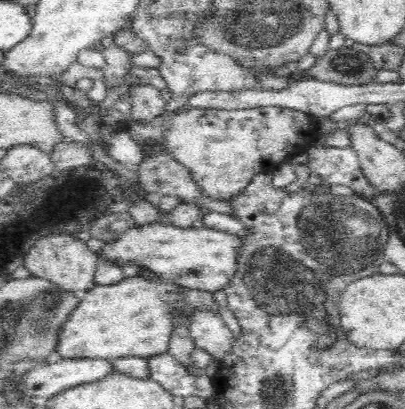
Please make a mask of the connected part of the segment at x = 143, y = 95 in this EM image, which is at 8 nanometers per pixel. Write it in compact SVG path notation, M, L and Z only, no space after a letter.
M150 84L133 85L130 89L132 110L129 119L141 124L151 123L166 113L166 101L160 91Z

